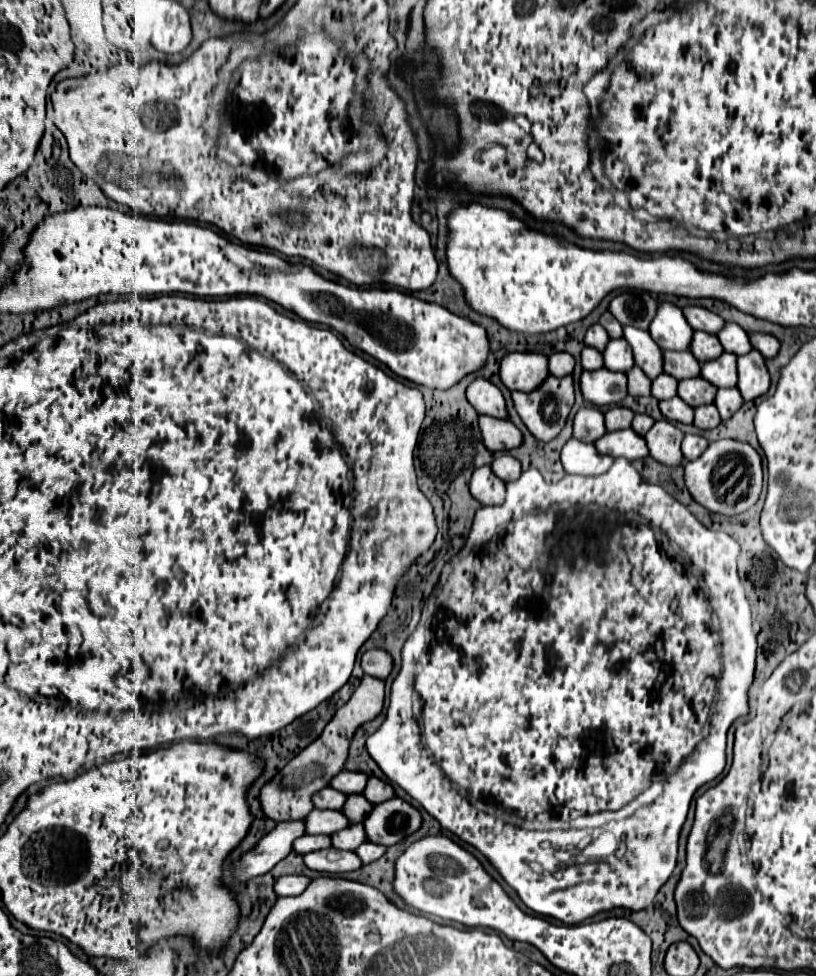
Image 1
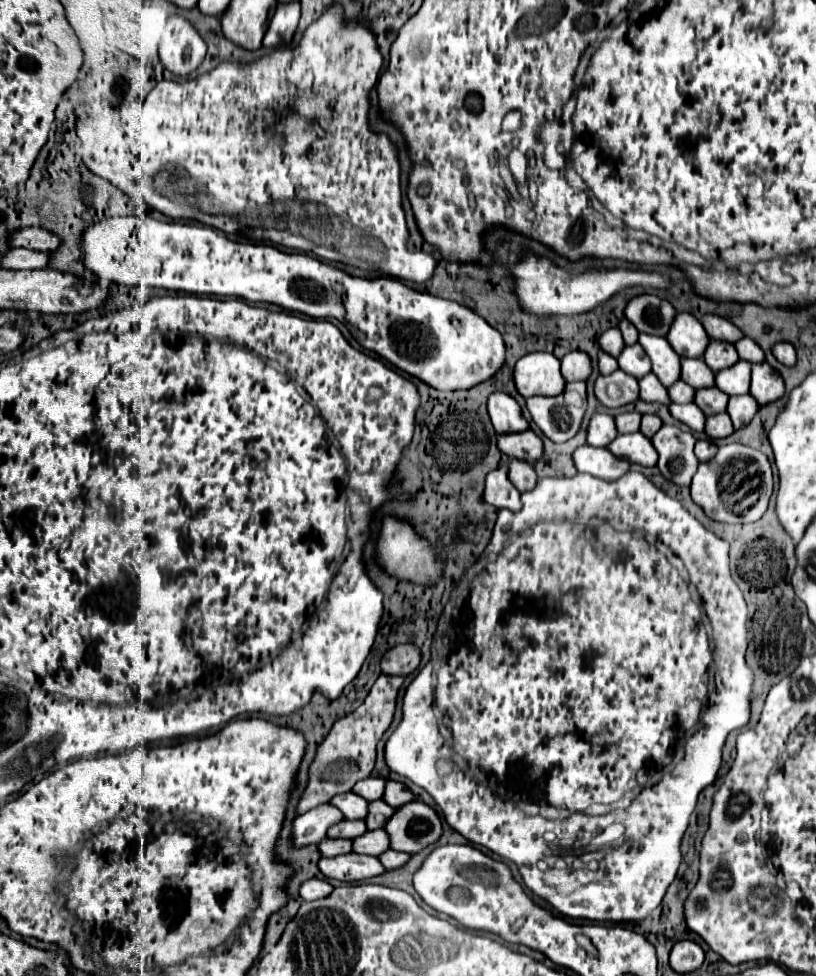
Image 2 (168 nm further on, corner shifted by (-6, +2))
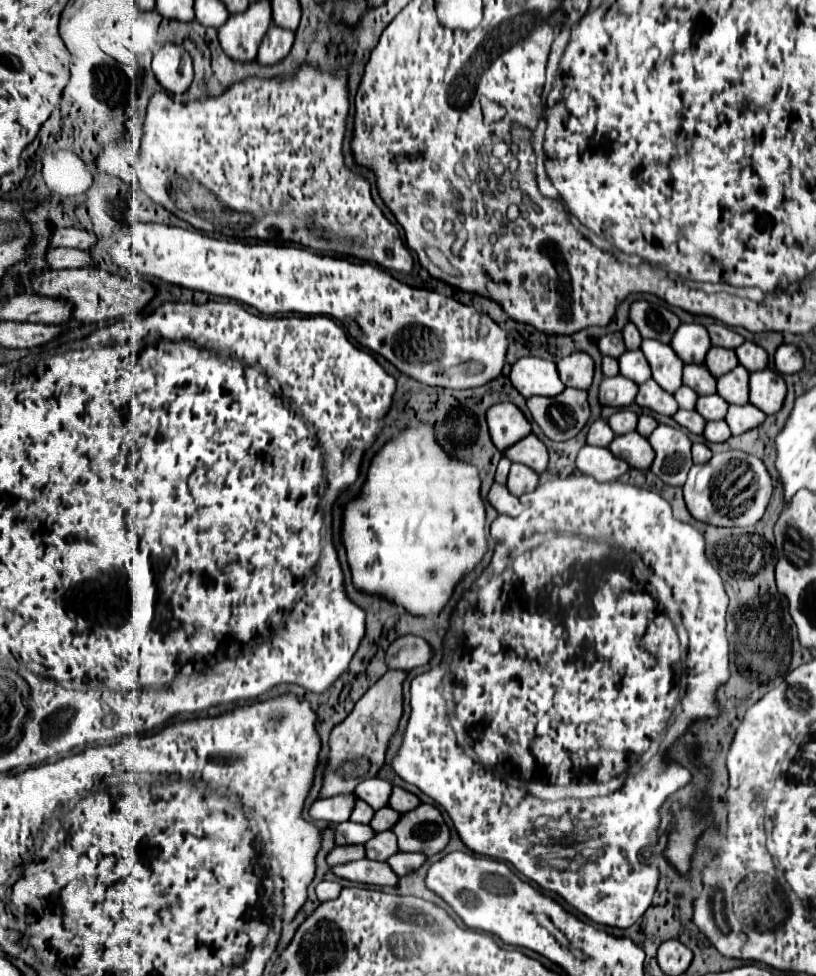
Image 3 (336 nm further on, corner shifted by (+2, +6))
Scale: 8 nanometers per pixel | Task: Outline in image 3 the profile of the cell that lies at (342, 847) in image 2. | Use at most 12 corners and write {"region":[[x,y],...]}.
{"region":[[334,846],[328,866],[364,858],[364,846]]}

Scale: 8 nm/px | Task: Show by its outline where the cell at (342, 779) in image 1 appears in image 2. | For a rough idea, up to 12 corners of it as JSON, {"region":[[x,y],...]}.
{"region":[[366,778],[356,782],[354,794],[368,802],[384,796],[384,778]]}

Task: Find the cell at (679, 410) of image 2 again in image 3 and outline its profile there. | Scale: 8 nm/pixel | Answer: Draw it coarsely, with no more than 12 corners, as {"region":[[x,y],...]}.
{"region":[[678,410],[672,416],[692,434],[702,434],[706,420],[696,410]]}

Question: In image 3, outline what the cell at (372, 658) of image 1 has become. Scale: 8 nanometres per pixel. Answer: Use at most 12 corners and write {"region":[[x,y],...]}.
{"region":[[400,636],[386,650],[392,670],[424,666],[432,648],[420,636]]}

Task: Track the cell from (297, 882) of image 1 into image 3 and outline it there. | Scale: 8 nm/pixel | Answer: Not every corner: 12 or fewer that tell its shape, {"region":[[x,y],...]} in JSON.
{"region":[[320,882],[316,896],[320,902],[336,898],[342,890],[338,882]]}

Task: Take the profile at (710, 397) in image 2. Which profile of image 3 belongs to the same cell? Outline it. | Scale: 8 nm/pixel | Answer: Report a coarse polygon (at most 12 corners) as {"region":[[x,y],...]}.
{"region":[[718,394],[700,396],[696,412],[704,420],[724,420],[728,402]]}

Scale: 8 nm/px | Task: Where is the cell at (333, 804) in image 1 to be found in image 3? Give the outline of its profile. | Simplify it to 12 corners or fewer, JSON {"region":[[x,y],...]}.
{"region":[[358,798],[350,820],[368,824],[374,810]]}

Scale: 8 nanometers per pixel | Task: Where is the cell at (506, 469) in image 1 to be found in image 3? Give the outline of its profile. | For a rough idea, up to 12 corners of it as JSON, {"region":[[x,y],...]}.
{"region":[[512,464],[506,484],[522,496],[538,484],[538,474],[524,464]]}

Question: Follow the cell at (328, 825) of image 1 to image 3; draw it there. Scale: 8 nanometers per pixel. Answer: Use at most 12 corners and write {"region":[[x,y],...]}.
{"region":[[342,822],[336,844],[364,844],[374,836],[368,824]]}

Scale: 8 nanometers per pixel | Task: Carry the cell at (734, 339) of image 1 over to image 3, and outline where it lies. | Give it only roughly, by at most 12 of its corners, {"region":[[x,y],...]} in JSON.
{"region":[[754,342],[736,348],[740,364],[750,370],[764,370],[768,354]]}

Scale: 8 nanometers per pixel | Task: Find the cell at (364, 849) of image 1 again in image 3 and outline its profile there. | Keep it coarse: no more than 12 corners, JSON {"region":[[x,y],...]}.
{"region":[[396,852],[388,866],[404,876],[424,864],[424,854]]}

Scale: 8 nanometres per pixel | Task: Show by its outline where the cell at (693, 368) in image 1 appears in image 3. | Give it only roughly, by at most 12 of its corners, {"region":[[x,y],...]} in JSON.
{"region":[[684,364],[682,382],[698,396],[716,392],[704,364]]}

